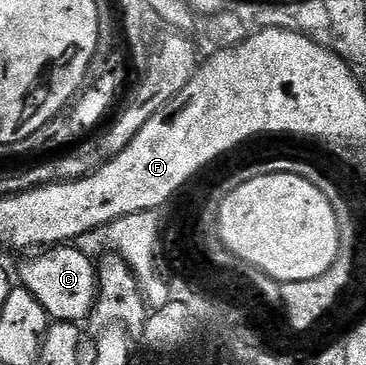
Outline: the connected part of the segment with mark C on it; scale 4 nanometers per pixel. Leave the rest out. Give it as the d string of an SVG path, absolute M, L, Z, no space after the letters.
M50 247L45 251L35 252L22 265L21 288L32 291L46 314L54 321L72 321L82 323L89 318L94 310L94 303L98 295L98 271L95 262L88 255L82 255L75 247Z

